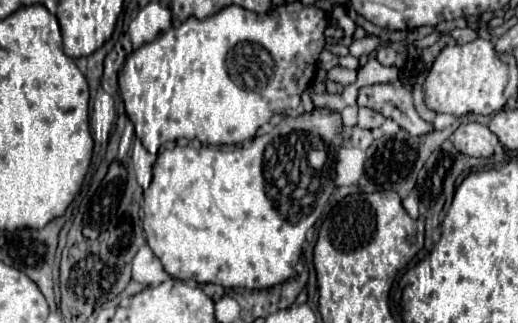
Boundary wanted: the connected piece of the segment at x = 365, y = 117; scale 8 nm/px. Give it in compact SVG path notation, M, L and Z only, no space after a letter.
M360 107L360 111L358 111L358 127L374 129L374 127L382 125L382 121L384 121L384 117L382 117L380 113L376 113L376 111L372 111L372 109Z

